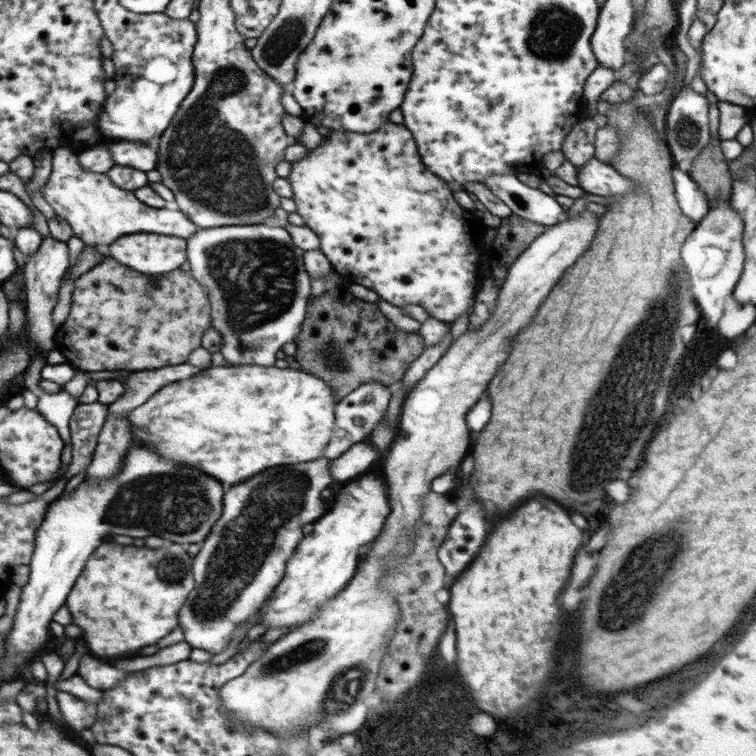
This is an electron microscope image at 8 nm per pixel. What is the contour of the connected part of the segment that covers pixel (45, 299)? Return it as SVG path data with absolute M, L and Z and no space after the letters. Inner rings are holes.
M48 239L42 244L40 251L26 258L26 281L28 281L28 295L30 300L26 306L26 314L28 315L27 336L29 341L36 346L42 348L44 352L52 352L59 350L58 325L54 321L54 312L56 306L61 302L62 278L66 276L70 265L72 254L70 254L70 244L64 241Z

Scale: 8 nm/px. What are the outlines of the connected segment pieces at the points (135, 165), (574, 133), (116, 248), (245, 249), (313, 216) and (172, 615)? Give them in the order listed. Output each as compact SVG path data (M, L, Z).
M109 140L110 151L117 165L129 167L147 173L157 166L158 147L155 143L146 142L116 142Z
M588 119L574 124L564 140L564 157L577 170L583 168L595 157L595 138L598 124Z
M130 236L117 240L108 255L139 273L163 275L186 262L186 240L174 236Z
M270 223L233 225L200 229L188 240L188 262L197 281L208 293L212 303L212 321L222 338L222 354L230 364L274 366L276 354L284 344L294 342L307 318L306 304L310 296L310 274L306 269L304 250L292 241L290 232Z
M388 122L378 128L376 132L366 132L364 134L354 131L330 130L329 136L324 137L319 146L308 150L306 156L291 164L291 174L287 180L292 186L292 199L297 206L297 214L302 216L302 219L306 222L305 226L312 229L319 236L319 250L326 255L326 258L332 263L334 272L345 283L356 283L365 286L376 292L381 300L397 307L408 306L408 304L421 306L428 312L429 316L449 325L452 325L454 320L458 320L460 314L464 316L474 306L476 302L476 264L474 262L476 262L476 258L481 258L481 255L486 252L484 235L490 227L483 222L476 210L469 210L468 212L462 210L456 204L448 184L438 176L432 176L430 171L424 167L417 152L414 137L407 126Z
M108 542L95 552L88 572L79 578L80 584L76 583L67 604L74 614L74 624L84 628L90 648L102 654L100 658L128 658L156 644L178 626L178 610L194 588L192 558L186 548L186 544L172 544L150 550Z

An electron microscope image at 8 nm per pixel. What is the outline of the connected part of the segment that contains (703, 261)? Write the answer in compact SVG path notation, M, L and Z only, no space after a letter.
M728 200L709 204L707 216L696 225L681 248L681 257L688 276L692 280L692 299L700 306L706 326L714 328L724 315L724 308L734 286L738 286L745 263L745 250L742 242L744 224L739 213Z

